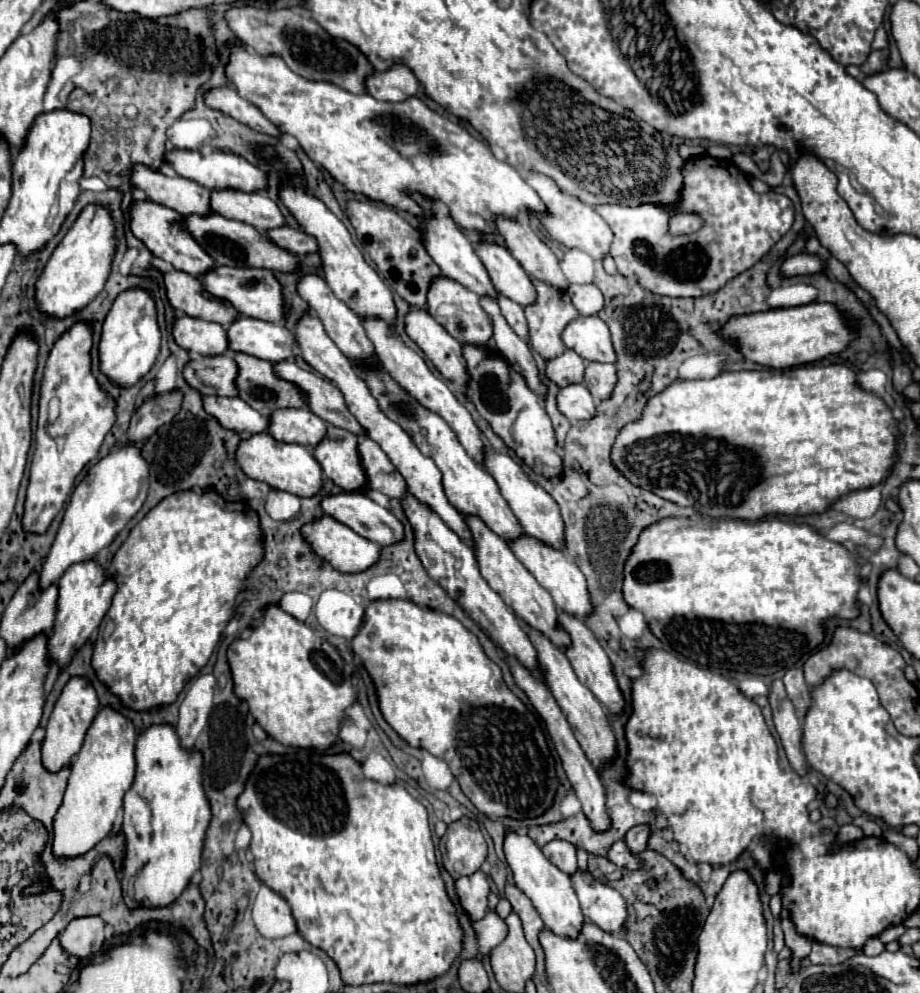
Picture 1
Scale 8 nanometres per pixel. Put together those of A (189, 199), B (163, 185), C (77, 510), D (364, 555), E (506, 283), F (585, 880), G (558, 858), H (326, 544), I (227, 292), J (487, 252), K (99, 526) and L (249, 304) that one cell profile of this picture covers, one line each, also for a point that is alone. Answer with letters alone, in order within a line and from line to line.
A B
C K
D H
E J
F
G
I L

